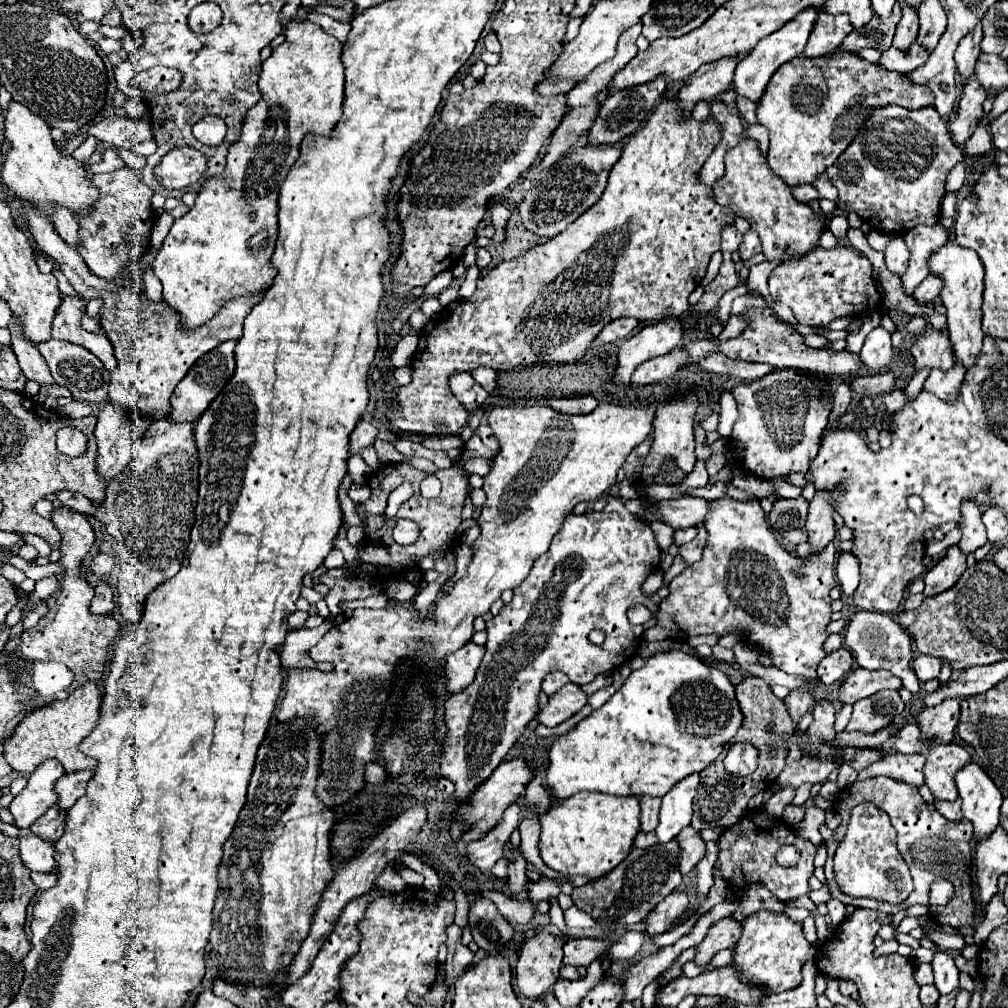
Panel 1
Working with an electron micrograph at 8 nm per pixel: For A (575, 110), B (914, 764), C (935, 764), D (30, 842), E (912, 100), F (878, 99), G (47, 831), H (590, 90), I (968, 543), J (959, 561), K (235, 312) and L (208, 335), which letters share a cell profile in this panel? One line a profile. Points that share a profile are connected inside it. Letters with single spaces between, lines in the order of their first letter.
A H
B
C
D
E F
G
I
J
K L

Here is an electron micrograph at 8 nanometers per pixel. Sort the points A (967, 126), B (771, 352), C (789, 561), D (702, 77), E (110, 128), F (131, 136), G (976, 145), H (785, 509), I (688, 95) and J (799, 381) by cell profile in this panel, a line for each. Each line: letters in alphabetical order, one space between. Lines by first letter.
A
B
C
D I
E F
G
H
J

